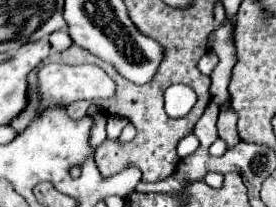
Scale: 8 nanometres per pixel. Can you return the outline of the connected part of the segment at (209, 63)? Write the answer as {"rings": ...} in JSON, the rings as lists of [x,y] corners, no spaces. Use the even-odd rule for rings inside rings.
{"rings":[[[211,51],[211,53],[205,53],[205,55],[201,57],[201,61],[199,61],[197,67],[199,67],[199,71],[201,71],[203,75],[211,75],[213,69],[217,67],[217,61],[219,61],[217,55]]]}

